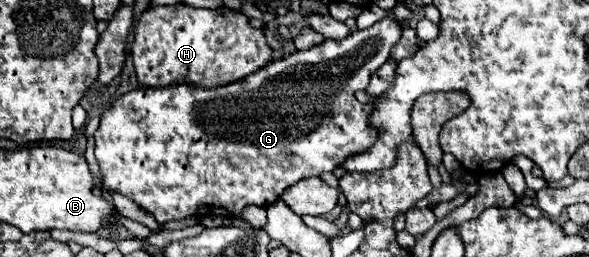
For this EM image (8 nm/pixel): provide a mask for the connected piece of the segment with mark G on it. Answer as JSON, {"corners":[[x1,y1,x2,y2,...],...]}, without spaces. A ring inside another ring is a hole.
{"corners":[[384,17,382,21,374,23,372,27,364,29,364,31,354,31,346,39,340,39,340,41,326,39,322,45,316,45,308,51,290,53,282,59,276,59,276,61,268,63,260,71,256,71,256,73,252,73,252,75,248,75,248,77,244,77,236,83,224,85,224,87,202,89,202,87,194,87,194,85,168,85,168,87,156,87,156,89,152,89,152,87,136,89,136,91,130,91,130,93,118,97,102,113,100,127,94,133,94,137,96,137,96,159,98,159,98,165,100,165,102,187,106,191,120,191,122,195,130,197,132,201,142,205,148,213,152,213,158,223,166,223,166,221,172,221,172,219,184,219,184,217,190,217,190,215,240,215,240,211,246,205,272,205,272,203,276,203,282,197,282,193,290,185,294,185,296,181,320,175,324,171,334,171,348,157,364,153,366,149,370,149,380,139,380,131,370,125,374,105,360,103,356,99,356,91,366,91,366,87,370,83,370,75,380,65,386,63,394,43,400,39,400,33,402,33,402,29,398,27,398,23,390,17]]}

